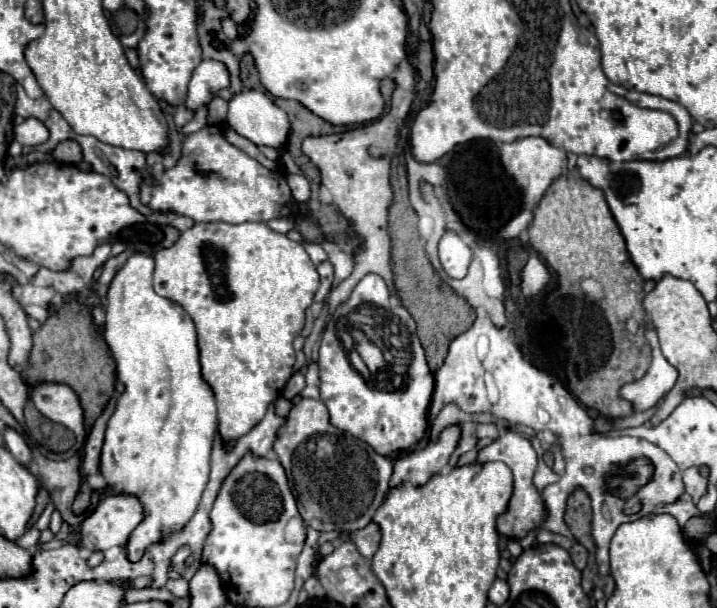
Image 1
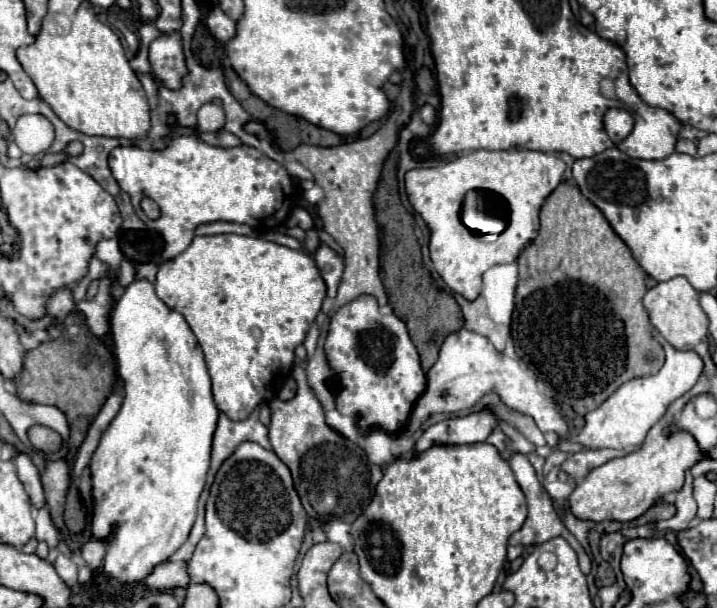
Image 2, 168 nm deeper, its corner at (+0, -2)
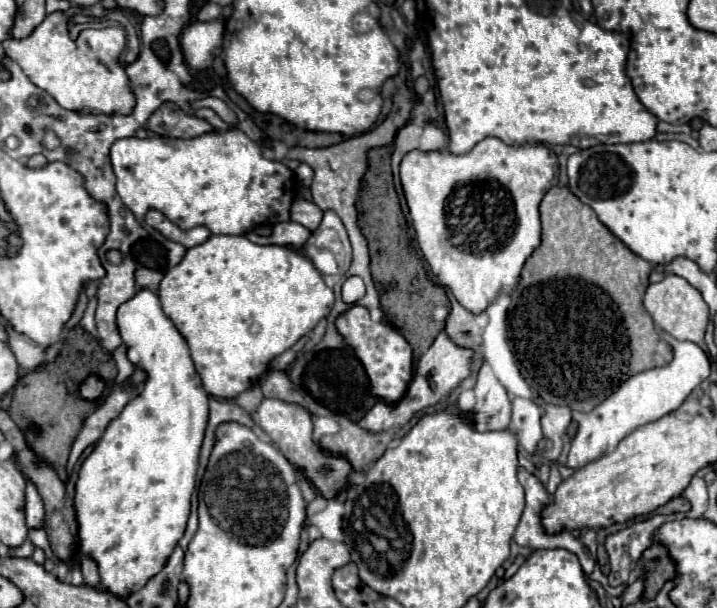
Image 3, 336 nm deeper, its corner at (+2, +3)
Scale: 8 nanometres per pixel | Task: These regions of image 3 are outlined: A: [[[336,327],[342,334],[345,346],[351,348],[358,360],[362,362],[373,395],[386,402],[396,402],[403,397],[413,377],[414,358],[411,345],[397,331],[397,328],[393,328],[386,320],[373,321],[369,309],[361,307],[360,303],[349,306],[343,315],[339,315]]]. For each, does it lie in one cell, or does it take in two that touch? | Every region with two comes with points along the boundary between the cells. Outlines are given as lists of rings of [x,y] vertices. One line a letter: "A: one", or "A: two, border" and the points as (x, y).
A: one

